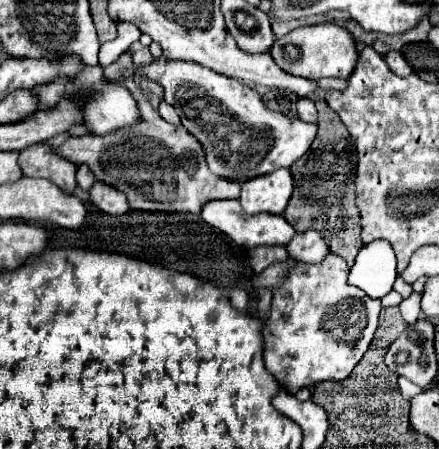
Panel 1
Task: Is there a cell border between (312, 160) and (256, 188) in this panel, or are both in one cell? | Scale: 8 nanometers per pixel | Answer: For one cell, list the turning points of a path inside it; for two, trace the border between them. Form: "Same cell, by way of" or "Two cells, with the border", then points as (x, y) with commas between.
Two cells, with the border (283, 214), (289, 204), (294, 187), (294, 179), (292, 174), (290, 174), (290, 168)

